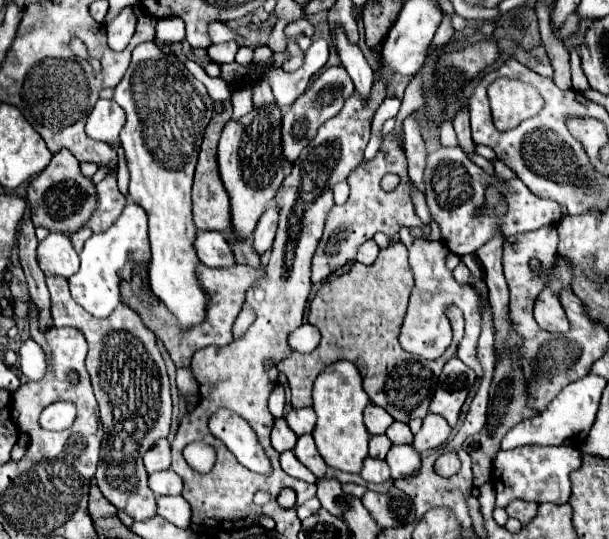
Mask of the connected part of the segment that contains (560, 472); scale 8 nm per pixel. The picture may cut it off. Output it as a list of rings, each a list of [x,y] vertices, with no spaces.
[[[522,446],[500,450],[492,462],[492,486],[496,488],[496,504],[506,506],[514,498],[534,500],[538,504],[566,504],[570,498],[570,472],[582,464],[582,452],[572,446]]]

